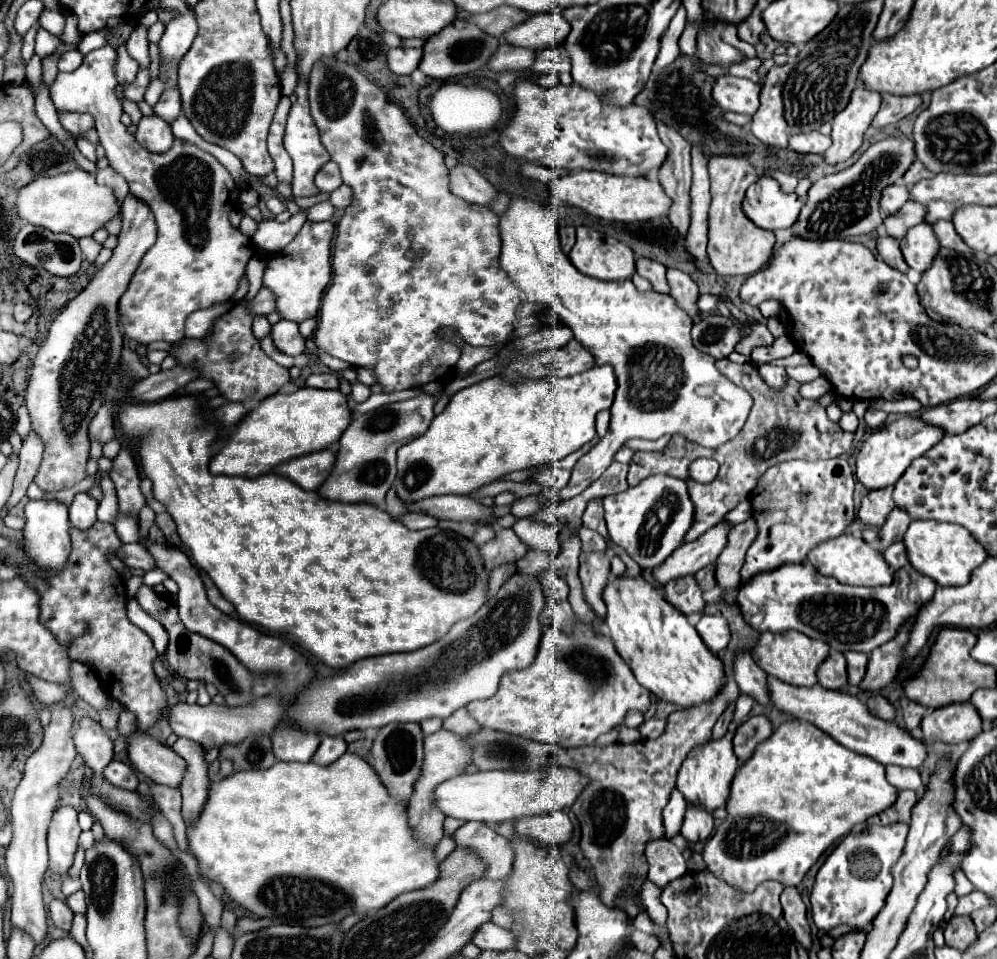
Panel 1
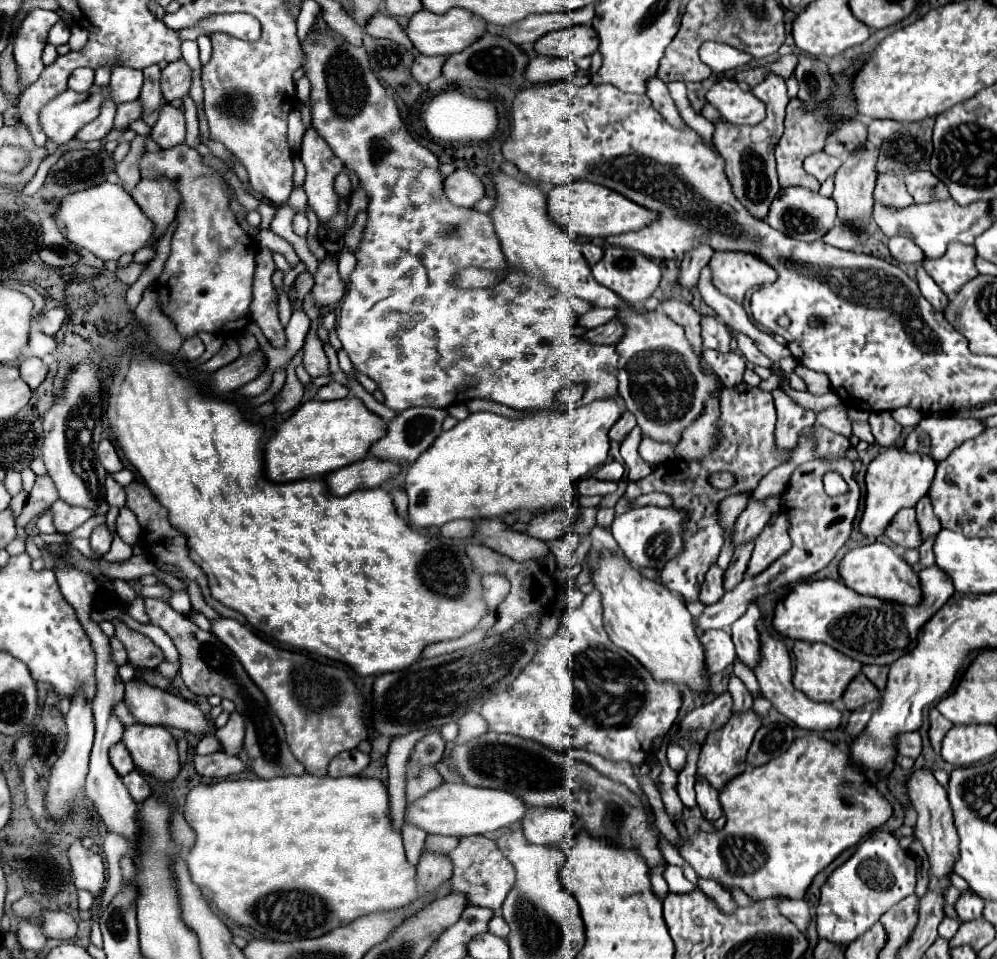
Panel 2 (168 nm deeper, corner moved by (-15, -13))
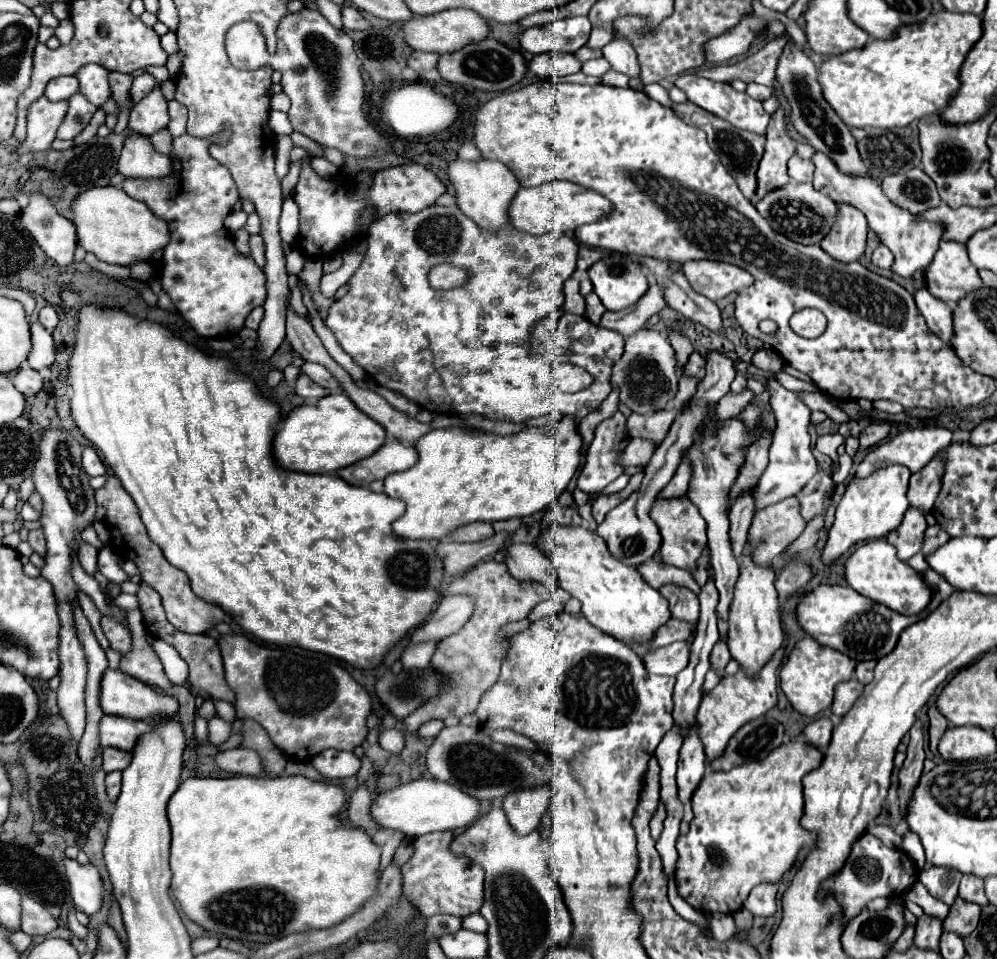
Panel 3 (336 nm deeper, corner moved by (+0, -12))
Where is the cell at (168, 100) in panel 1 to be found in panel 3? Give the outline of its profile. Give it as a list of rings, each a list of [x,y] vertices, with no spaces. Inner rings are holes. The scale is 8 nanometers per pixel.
[[[138,75],[138,77],[134,77],[134,81],[132,81],[132,87],[130,87],[130,101],[132,103],[138,103],[152,87],[156,87],[158,85],[158,81],[152,77],[152,75]]]

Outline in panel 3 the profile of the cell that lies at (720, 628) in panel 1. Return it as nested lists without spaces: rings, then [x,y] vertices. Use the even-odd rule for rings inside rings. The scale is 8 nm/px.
[[[672,643],[668,647],[660,647],[656,651],[648,651],[644,657],[644,665],[648,667],[648,673],[656,675],[678,675],[690,659],[690,647],[688,643]]]

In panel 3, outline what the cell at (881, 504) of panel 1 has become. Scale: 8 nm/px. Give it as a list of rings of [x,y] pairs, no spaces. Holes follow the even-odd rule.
[[[910,507],[904,515],[904,521],[896,531],[892,531],[886,539],[898,549],[898,559],[910,559],[912,555],[920,553],[924,543],[924,531],[928,523],[922,511]]]

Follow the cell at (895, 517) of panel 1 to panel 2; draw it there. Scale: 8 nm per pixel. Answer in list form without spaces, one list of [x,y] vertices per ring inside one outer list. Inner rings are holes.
[[[923,496],[917,506],[917,524],[919,524],[919,532],[921,532],[921,540],[927,540],[931,536],[937,536],[939,530],[941,530],[941,524],[937,520],[937,516],[933,514],[933,508],[931,508],[931,502],[927,496]]]

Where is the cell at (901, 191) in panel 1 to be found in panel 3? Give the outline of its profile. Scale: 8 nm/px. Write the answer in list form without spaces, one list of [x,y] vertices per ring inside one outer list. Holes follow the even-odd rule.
[[[788,41],[776,69],[776,81],[782,85],[784,95],[788,97],[790,109],[792,109],[792,123],[794,127],[810,141],[810,145],[818,151],[824,151],[832,161],[846,173],[850,175],[870,175],[868,169],[864,167],[858,149],[856,149],[856,139],[850,135],[850,129],[842,123],[842,119],[824,103],[824,97],[820,93],[820,83],[818,83],[818,71],[810,57],[796,47],[796,43]]]

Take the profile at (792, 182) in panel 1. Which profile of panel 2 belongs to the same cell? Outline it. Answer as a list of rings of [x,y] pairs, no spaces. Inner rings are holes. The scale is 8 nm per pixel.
[[[867,56],[855,58],[847,70],[843,70],[841,74],[833,74],[833,86],[831,86],[831,96],[827,98],[827,104],[821,104],[819,108],[807,110],[807,106],[799,98],[789,100],[787,116],[785,116],[785,132],[775,148],[777,174],[779,174],[781,188],[803,186],[803,188],[811,188],[813,192],[819,190],[819,186],[821,186],[819,180],[815,180],[811,174],[807,174],[803,170],[803,160],[809,154],[825,148],[825,142],[831,136],[831,128],[835,128],[835,120],[839,120],[839,116],[843,116],[843,120],[849,120],[859,114],[855,108],[855,100],[851,98],[851,76],[855,76],[855,72],[859,72],[859,68],[863,66],[863,60],[867,60]]]

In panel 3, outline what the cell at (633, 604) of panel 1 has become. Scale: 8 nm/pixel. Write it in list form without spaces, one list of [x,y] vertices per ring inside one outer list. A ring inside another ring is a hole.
[[[554,525],[540,533],[538,547],[552,559],[562,589],[582,603],[582,615],[604,633],[624,643],[648,643],[654,631],[670,619],[668,601],[642,579],[636,567],[612,557],[596,533],[584,527]]]

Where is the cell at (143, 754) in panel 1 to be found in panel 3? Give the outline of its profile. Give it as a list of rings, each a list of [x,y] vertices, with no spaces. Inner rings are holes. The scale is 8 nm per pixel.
[[[104,715],[100,719],[100,747],[116,747],[132,751],[138,737],[152,727],[140,719],[124,719],[118,715]]]

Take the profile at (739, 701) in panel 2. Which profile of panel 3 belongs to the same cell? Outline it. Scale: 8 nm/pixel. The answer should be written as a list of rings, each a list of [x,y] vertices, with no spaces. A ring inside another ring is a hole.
[[[728,639],[716,643],[716,647],[712,649],[712,655],[710,655],[710,661],[712,661],[712,669],[720,671],[720,675],[724,675],[724,667],[726,663],[730,661],[730,651],[728,651],[728,645],[726,645]]]

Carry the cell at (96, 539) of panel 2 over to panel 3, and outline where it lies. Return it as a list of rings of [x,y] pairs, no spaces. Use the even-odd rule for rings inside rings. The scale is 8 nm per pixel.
[[[82,543],[82,545],[80,545],[80,549],[78,549],[78,561],[80,561],[82,569],[84,569],[88,575],[94,575],[94,573],[98,571],[96,555],[98,555],[98,549],[96,549],[96,547],[92,547],[92,545]]]

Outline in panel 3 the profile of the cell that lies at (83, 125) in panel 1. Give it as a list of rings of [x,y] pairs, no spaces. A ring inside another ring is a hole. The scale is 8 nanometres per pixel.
[[[72,95],[68,99],[68,111],[64,115],[64,123],[58,127],[58,139],[74,139],[96,113],[96,105],[88,103],[84,95]]]

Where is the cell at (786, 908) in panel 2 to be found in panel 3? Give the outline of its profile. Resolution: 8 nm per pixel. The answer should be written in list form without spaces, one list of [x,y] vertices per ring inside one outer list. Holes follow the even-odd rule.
[[[760,883],[750,891],[750,897],[744,901],[744,907],[752,915],[760,917],[770,917],[776,913],[776,883]]]

